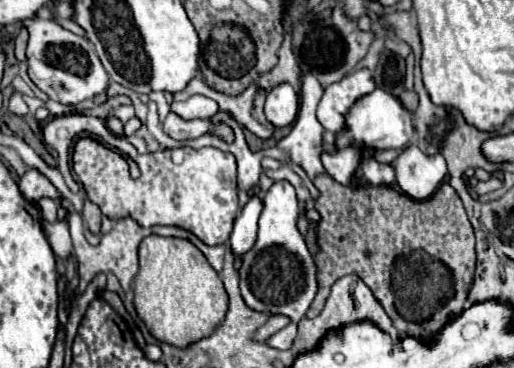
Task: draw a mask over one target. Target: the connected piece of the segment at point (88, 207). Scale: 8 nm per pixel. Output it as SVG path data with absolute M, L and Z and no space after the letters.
M85 200L83 218L85 218L89 230L91 230L93 234L99 234L99 230L101 230L101 212L99 212L99 208L95 208L89 200Z

